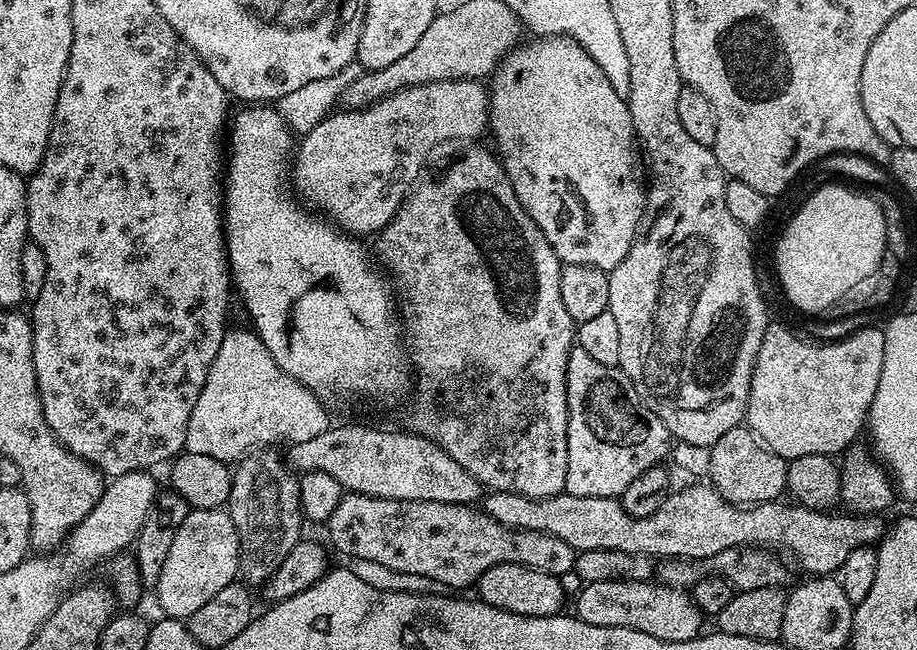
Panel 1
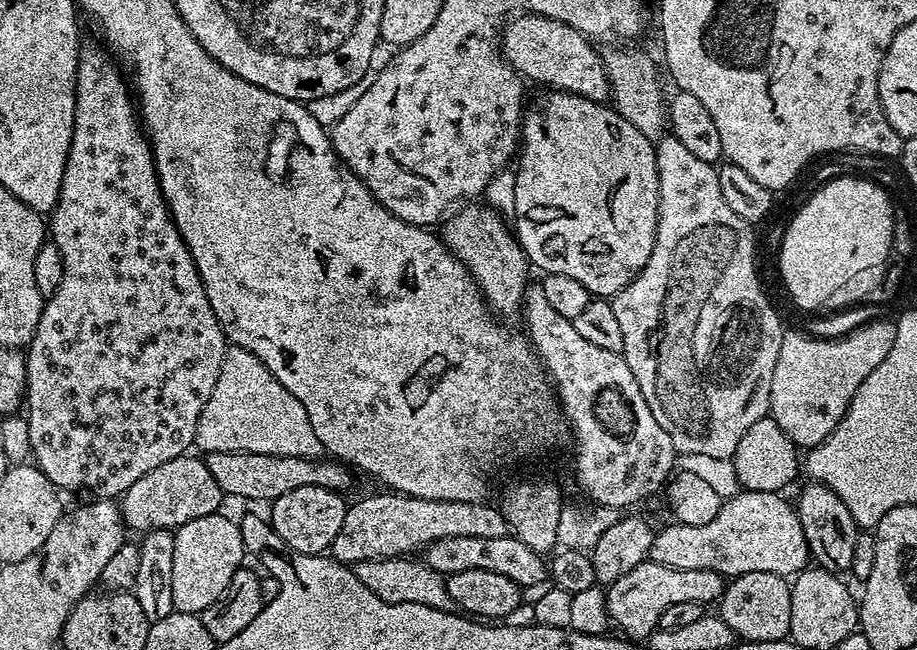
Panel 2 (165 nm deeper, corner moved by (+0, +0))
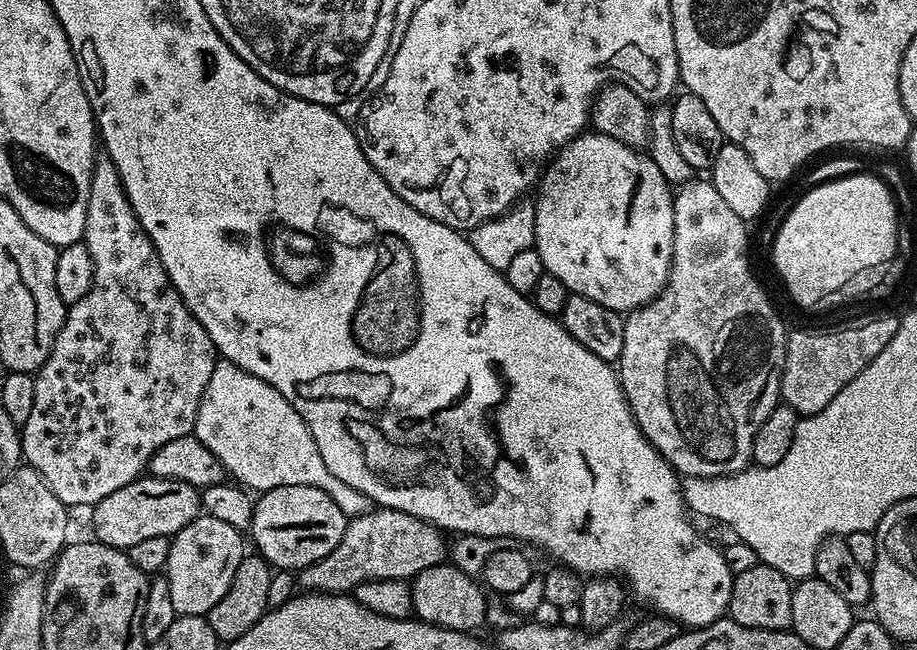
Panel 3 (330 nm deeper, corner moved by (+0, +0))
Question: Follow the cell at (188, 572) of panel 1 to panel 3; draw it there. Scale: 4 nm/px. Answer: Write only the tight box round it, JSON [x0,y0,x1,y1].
[166,514,246,616]

